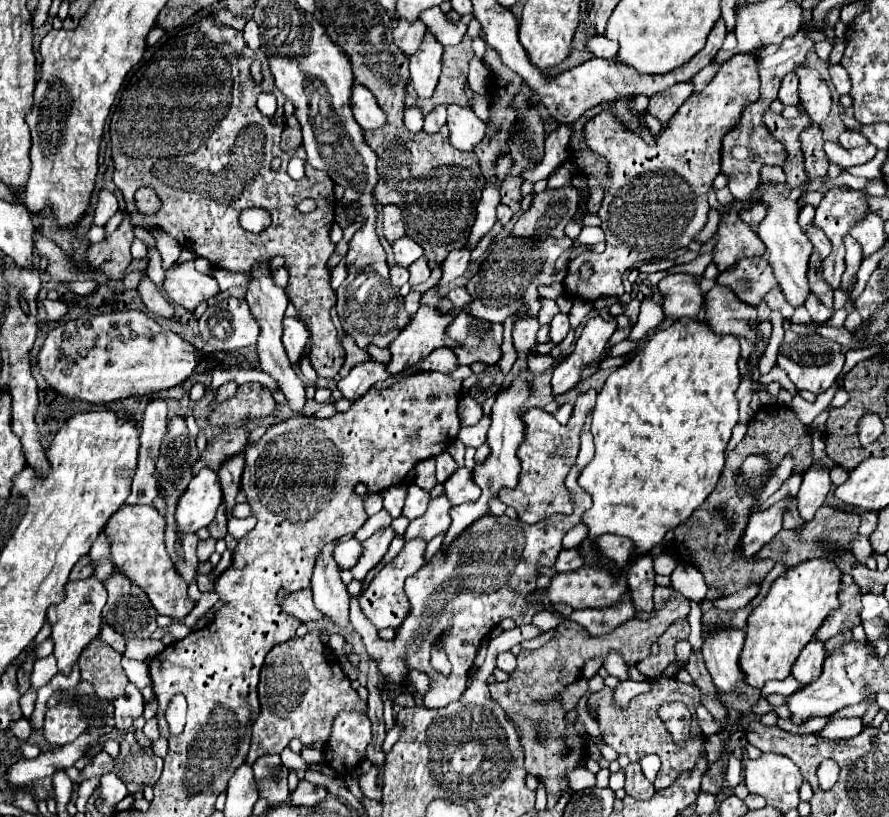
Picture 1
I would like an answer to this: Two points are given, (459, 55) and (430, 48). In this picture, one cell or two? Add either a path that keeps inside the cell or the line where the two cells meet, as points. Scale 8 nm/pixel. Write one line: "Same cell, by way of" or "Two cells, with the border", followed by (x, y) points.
Two cells, with the border (409, 85), (414, 88), (420, 98), (432, 97), (442, 71), (444, 46)

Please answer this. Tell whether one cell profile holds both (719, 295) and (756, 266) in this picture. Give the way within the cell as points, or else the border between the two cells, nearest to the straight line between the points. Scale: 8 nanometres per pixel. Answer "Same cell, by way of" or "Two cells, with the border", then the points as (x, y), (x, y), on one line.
Two cells, with the border (717, 282), (731, 288), (732, 292), (744, 304), (757, 306)

